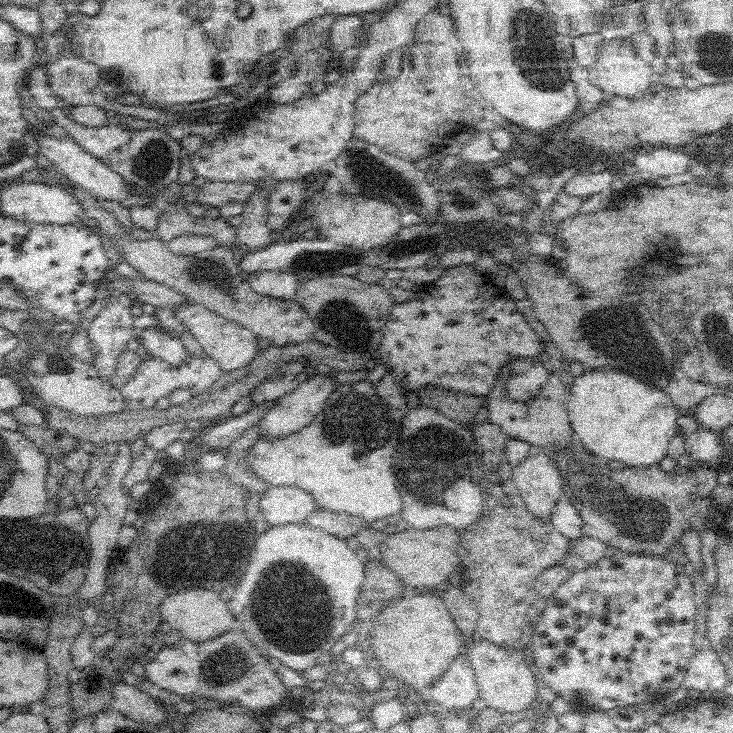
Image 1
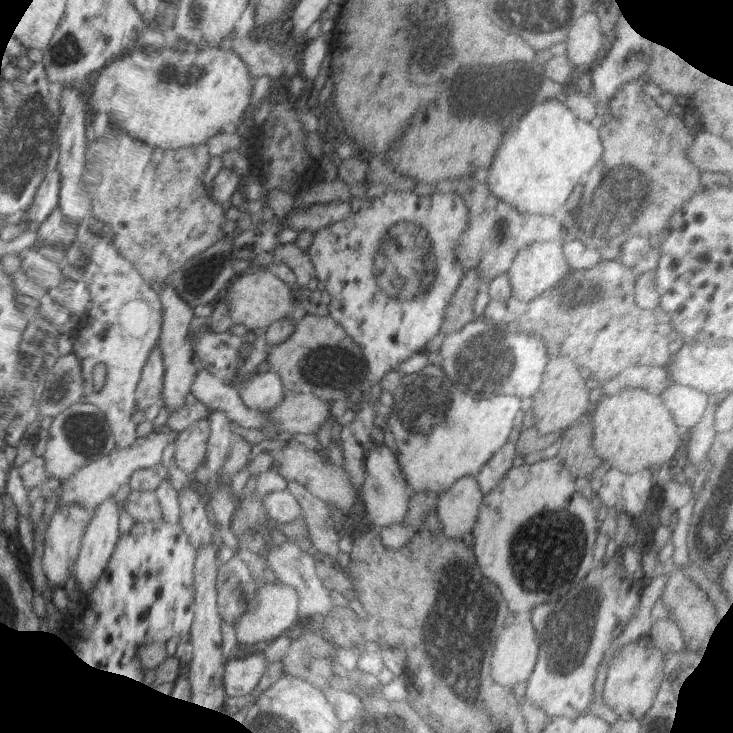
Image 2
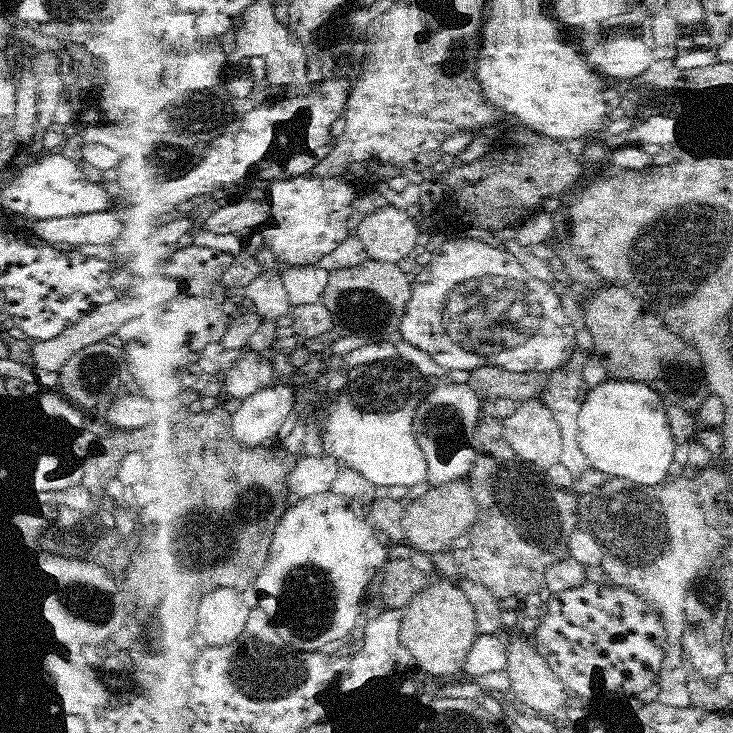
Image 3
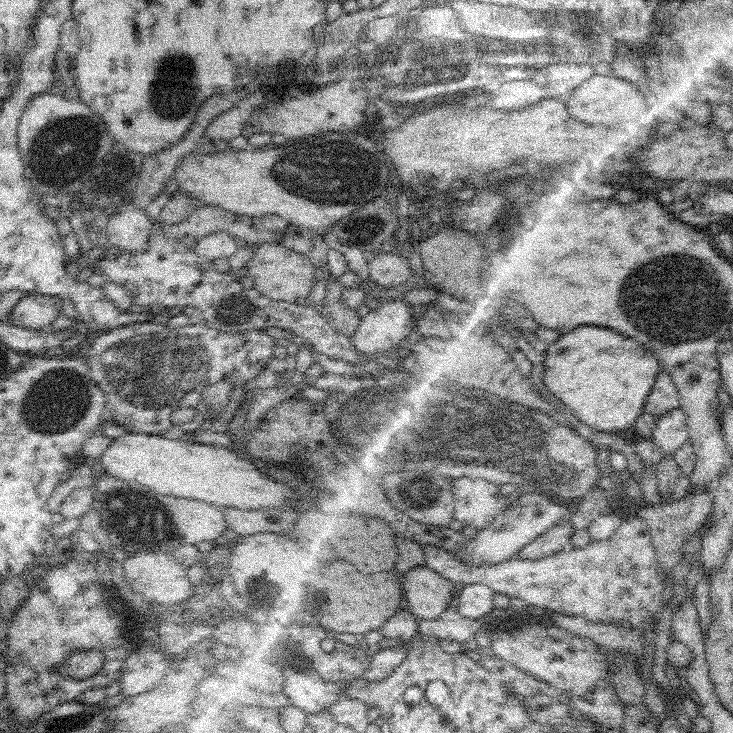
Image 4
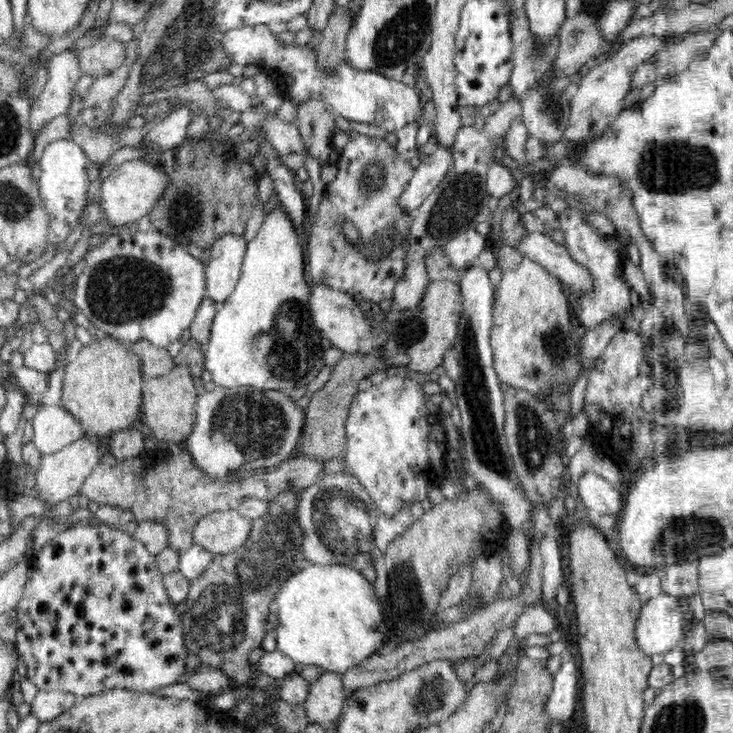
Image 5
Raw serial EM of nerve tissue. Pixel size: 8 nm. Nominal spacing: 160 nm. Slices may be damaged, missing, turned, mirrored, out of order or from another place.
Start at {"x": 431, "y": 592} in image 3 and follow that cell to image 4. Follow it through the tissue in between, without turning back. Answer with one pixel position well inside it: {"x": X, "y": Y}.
{"x": 342, "y": 599}

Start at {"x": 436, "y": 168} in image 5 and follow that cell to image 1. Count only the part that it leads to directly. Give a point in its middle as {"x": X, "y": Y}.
{"x": 234, "y": 348}

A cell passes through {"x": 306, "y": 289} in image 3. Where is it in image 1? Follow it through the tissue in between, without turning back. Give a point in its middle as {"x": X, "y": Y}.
{"x": 280, "y": 285}

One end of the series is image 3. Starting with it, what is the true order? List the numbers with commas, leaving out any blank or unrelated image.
3, 2, 1, 5, 4

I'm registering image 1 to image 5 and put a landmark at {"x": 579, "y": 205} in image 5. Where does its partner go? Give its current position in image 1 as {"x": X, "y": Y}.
{"x": 212, "y": 159}

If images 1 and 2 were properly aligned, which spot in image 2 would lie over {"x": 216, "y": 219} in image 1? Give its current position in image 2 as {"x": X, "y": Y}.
{"x": 163, "y": 413}

